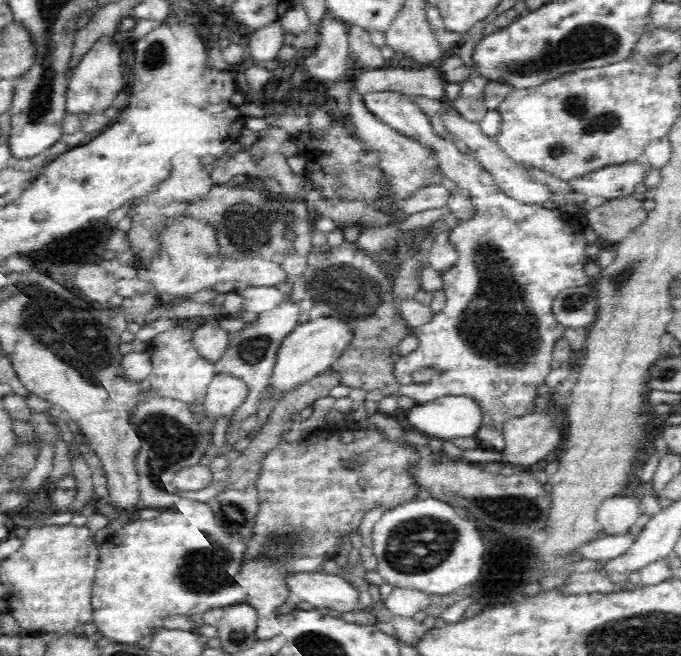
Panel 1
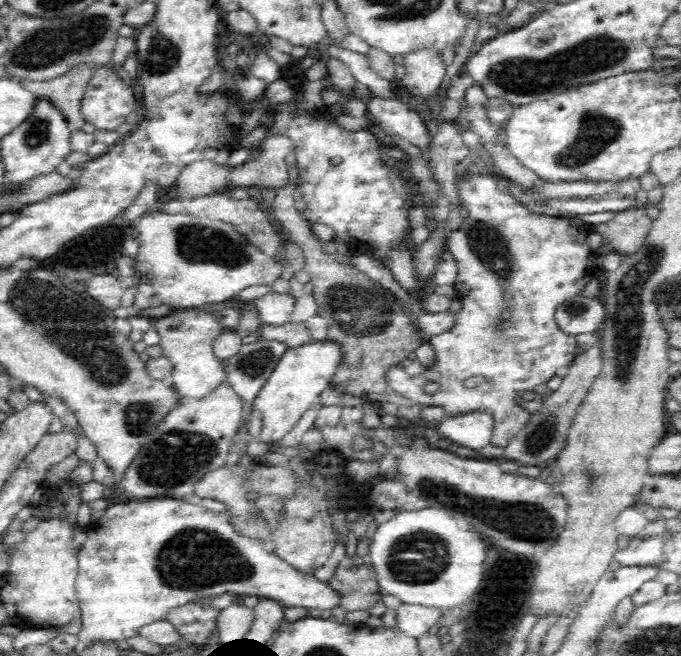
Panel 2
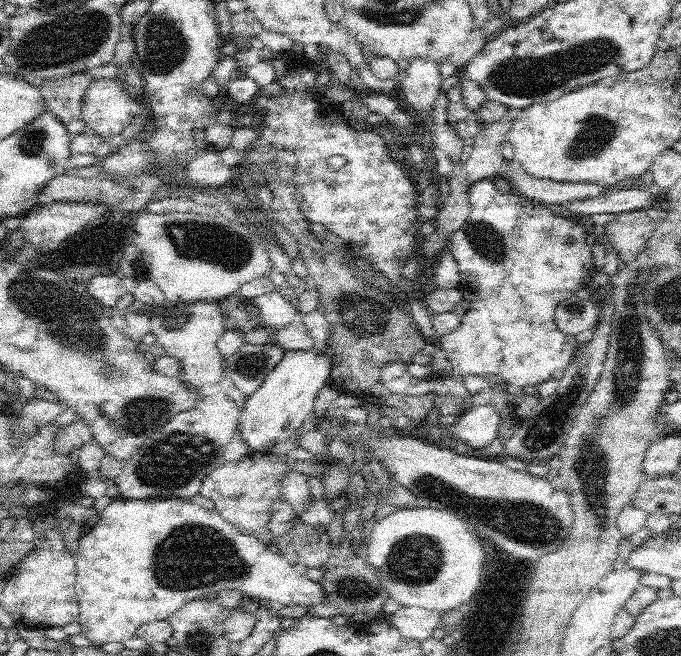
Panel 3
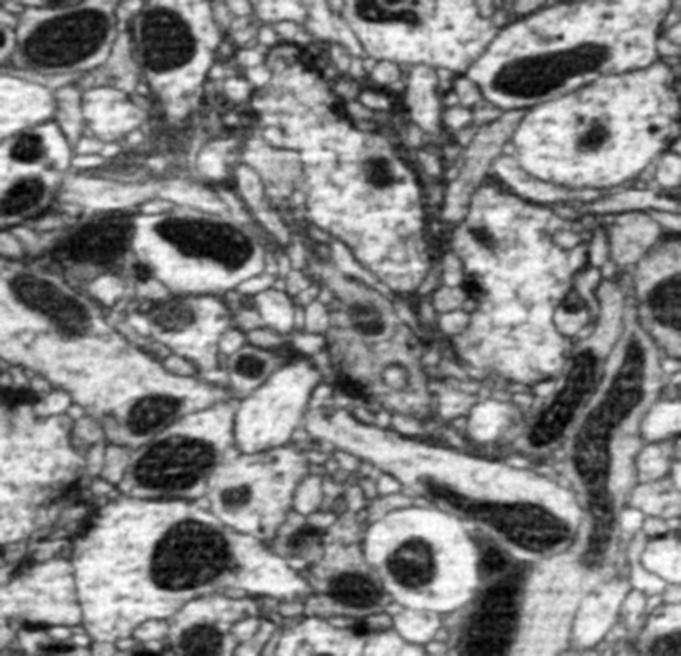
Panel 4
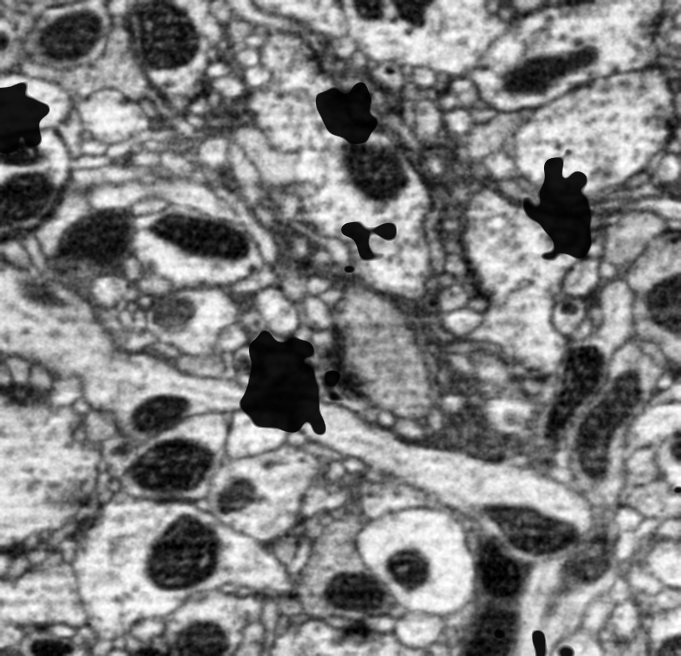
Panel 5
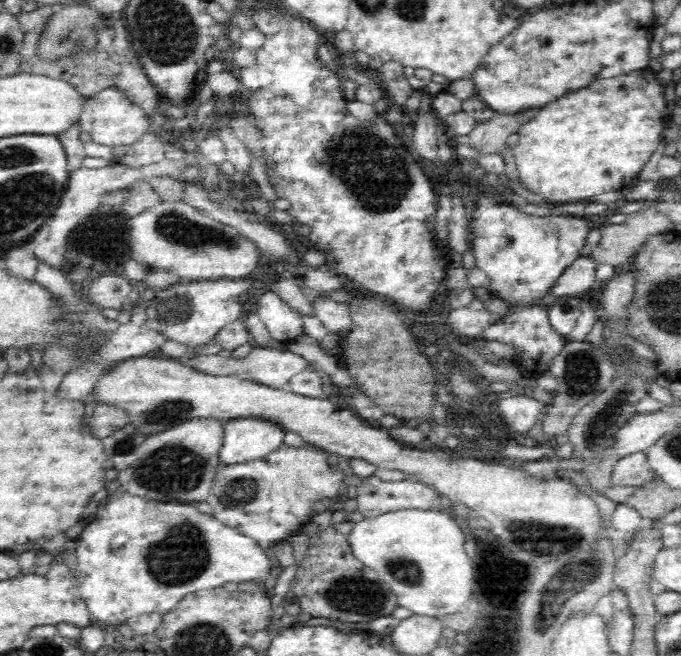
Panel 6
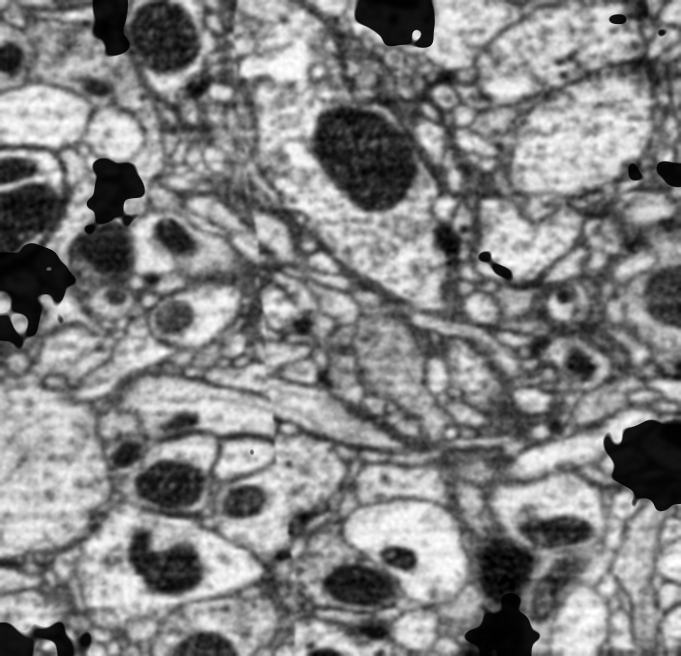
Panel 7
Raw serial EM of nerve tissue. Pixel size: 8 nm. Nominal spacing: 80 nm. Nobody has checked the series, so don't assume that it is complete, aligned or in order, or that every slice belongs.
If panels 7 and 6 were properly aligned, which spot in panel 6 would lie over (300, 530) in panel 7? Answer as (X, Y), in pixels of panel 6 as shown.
(300, 542)

